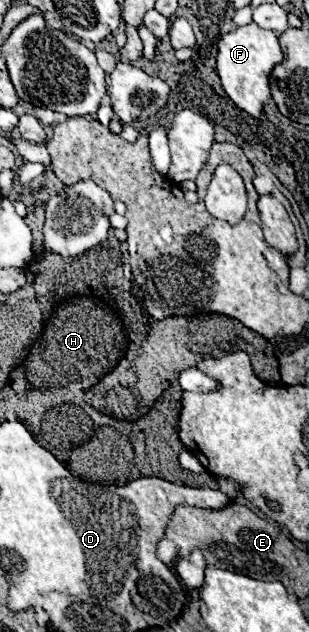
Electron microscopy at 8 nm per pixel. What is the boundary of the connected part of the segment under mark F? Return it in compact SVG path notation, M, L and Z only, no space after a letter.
M254 23L238 27L236 31L230 31L220 37L216 59L218 59L218 73L222 79L222 87L228 93L228 97L248 115L258 119L262 115L264 101L270 99L268 77L274 65L278 65L284 59L278 37L272 31L264 31Z

